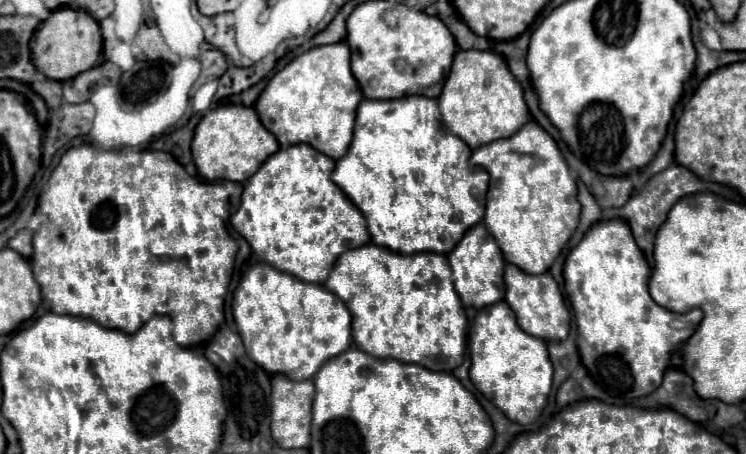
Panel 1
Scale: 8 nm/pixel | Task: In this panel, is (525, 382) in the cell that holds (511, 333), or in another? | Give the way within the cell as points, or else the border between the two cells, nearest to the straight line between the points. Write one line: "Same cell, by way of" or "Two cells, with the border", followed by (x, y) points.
Same cell, by way of (539, 351), (525, 378)

